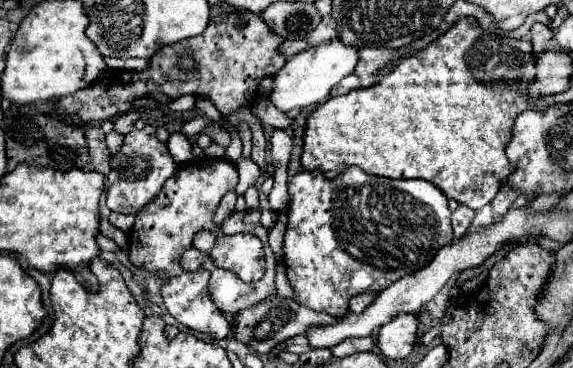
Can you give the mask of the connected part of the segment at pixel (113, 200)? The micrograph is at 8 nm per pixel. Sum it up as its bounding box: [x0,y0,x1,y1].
[107,126,177,212]

